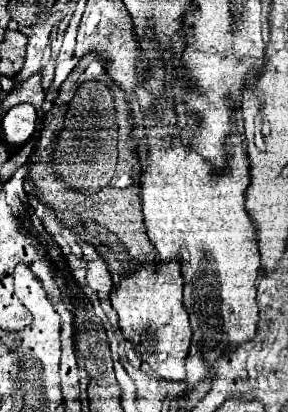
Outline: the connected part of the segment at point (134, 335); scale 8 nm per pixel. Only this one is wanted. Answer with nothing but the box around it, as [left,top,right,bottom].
[111,263,191,381]

